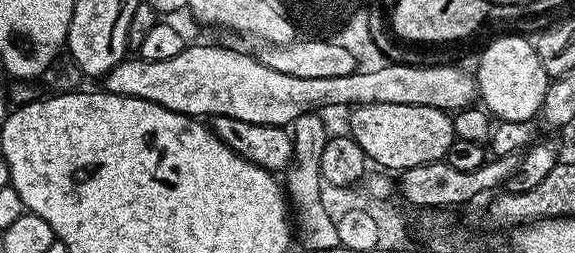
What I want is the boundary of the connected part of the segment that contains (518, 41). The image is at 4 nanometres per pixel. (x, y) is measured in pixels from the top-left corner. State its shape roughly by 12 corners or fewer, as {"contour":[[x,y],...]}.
{"contour":[[492,40],[477,98],[495,120],[533,120],[551,82],[533,42]]}

